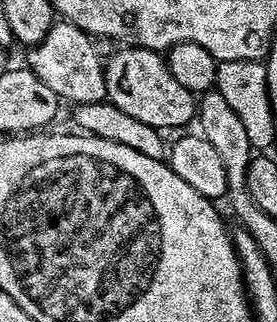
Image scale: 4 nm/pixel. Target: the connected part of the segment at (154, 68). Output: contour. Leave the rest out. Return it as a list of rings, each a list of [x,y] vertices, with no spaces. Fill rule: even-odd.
[[[122,47],[113,57],[104,61],[105,94],[108,103],[119,106],[123,114],[131,114],[139,122],[158,130],[181,128],[194,123],[199,107],[194,93],[189,92],[171,74],[166,57],[150,48]]]

